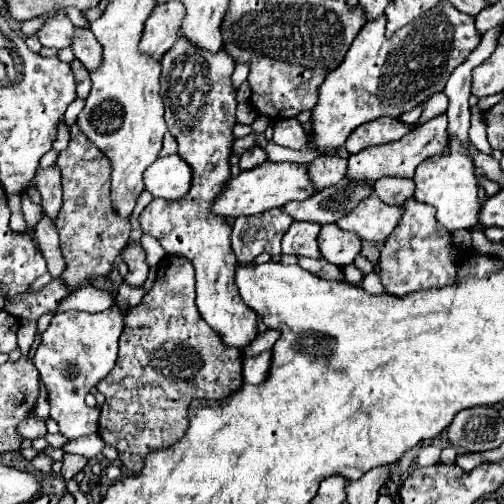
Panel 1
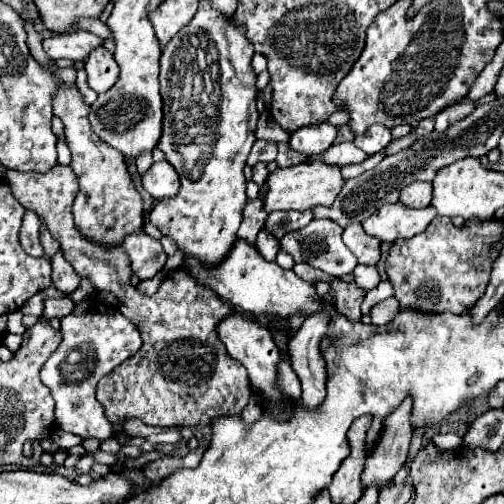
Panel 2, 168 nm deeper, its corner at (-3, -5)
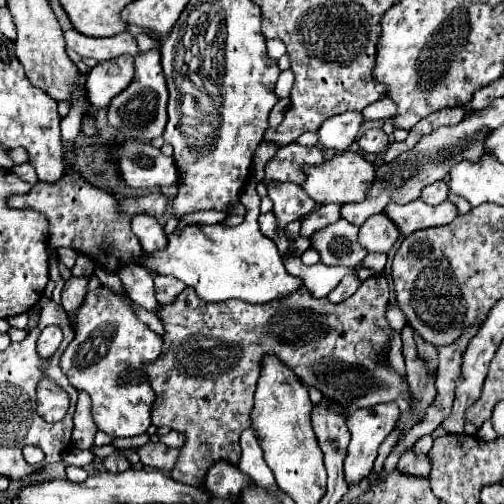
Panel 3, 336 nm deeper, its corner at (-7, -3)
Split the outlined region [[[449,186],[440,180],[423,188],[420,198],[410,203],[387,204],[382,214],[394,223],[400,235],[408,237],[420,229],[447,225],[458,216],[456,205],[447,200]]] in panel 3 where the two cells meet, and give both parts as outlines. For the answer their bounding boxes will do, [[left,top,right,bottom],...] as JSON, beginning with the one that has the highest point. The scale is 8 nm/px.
[[420,180,449,206],[382,198,458,237]]

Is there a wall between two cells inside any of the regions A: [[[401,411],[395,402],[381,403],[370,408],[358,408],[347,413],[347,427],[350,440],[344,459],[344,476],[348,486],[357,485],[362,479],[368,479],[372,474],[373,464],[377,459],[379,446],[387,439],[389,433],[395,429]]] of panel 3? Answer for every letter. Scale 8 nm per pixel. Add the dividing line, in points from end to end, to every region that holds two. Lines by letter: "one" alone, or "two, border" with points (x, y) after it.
A: one

